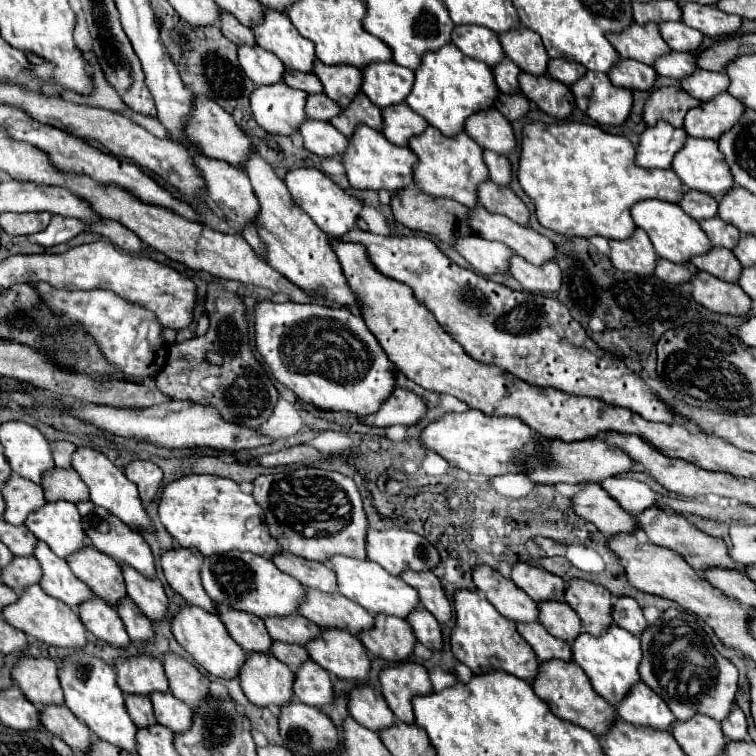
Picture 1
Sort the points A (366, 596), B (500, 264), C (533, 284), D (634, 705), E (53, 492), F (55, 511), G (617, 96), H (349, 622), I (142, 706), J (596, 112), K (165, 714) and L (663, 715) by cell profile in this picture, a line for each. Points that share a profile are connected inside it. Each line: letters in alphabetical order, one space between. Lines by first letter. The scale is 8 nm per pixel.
A
B
C
D L
E
F
G J
H
I
K

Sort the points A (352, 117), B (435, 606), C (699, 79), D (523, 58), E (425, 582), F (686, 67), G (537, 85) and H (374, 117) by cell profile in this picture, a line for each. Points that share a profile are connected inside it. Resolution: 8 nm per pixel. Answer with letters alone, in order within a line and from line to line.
A H
B E
C
D
F
G

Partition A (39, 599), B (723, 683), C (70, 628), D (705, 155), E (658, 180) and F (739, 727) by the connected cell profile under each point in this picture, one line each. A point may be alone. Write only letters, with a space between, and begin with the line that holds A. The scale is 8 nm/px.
A C
B
D
E
F

